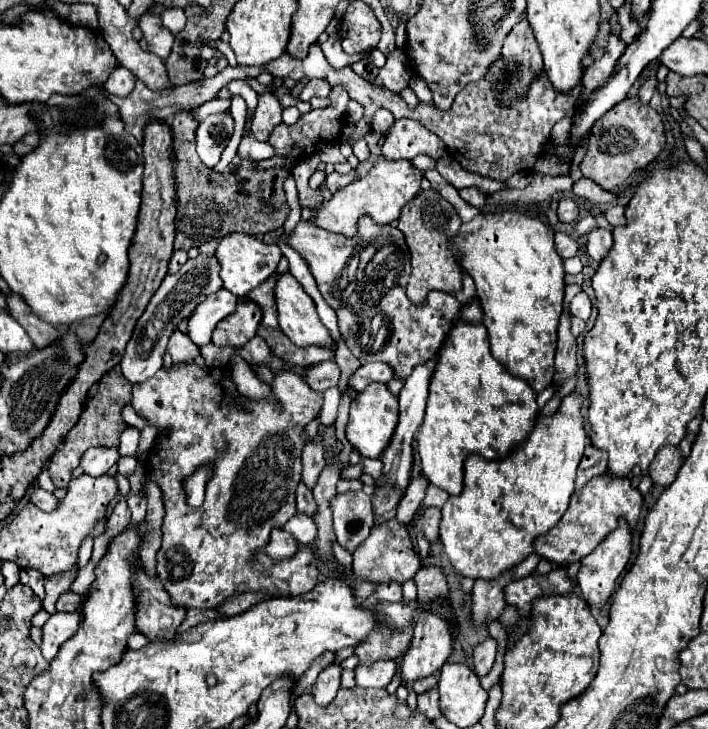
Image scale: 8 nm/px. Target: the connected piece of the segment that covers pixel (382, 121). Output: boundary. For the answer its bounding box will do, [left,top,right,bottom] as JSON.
[372,109,394,135]

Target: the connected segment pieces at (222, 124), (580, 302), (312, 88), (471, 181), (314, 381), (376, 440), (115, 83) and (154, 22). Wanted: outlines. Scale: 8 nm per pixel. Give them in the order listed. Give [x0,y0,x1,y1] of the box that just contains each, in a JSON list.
[[196,113,234,167],[570,291,592,321],[300,79,328,101],[436,157,506,193],[302,361,340,391],[346,383,398,459],[104,67,136,97],[140,15,174,59]]

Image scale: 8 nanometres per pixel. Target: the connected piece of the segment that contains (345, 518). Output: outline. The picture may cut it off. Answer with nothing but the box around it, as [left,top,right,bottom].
[330,491,374,553]

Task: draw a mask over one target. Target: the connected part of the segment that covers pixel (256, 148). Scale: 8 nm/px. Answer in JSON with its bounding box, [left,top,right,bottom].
[238,133,276,159]

